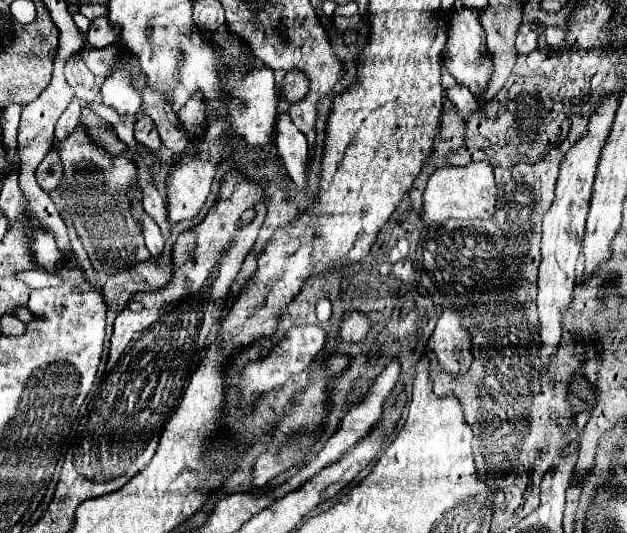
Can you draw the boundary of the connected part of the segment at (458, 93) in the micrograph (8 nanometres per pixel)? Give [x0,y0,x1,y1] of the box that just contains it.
[447,84,483,114]

